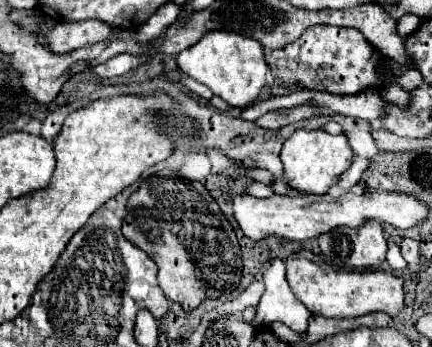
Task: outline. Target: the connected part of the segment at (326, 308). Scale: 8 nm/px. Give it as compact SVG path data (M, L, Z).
M299 253L285 261L287 265L287 281L291 291L299 297L299 301L311 311L311 315L319 315L325 319L347 319L361 317L367 313L383 311L391 317L397 317L403 309L403 277L397 277L387 271L349 271L339 273L333 271L325 263L317 263L313 253Z

